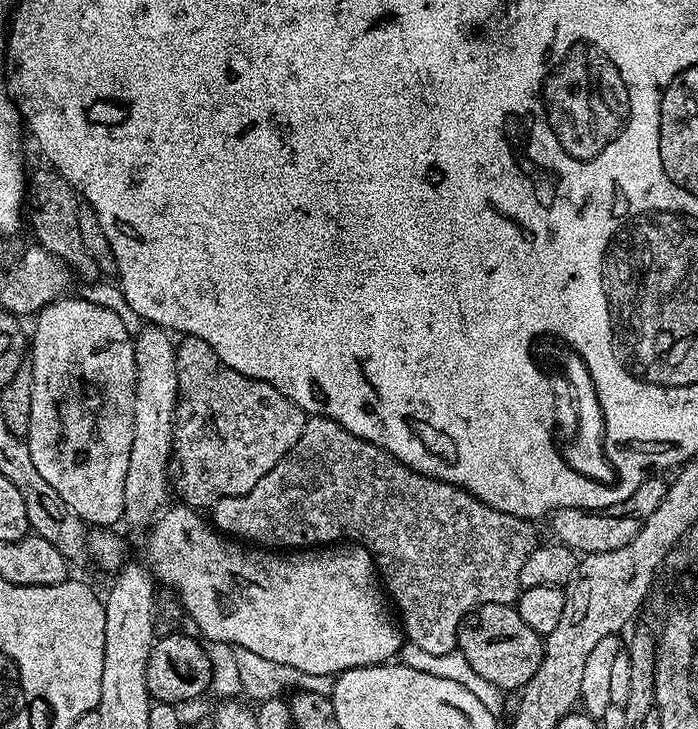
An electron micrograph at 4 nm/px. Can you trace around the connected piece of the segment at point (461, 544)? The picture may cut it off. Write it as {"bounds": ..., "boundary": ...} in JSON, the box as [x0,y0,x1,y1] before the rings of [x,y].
{"bounds":[210,415,538,654],"boundary":[[[309,415],[305,419],[302,438],[298,438],[298,442],[294,442],[292,449],[278,461],[274,470],[270,470],[270,474],[261,478],[258,486],[254,486],[254,490],[250,490],[244,496],[222,498],[212,505],[210,520],[221,533],[227,534],[229,537],[239,538],[241,541],[251,542],[256,546],[267,546],[272,550],[304,550],[309,546],[332,546],[339,541],[336,540],[339,536],[349,536],[352,539],[349,541],[365,548],[375,560],[376,571],[382,577],[383,587],[386,589],[391,603],[392,600],[396,603],[397,609],[395,608],[395,611],[398,613],[398,620],[402,625],[402,632],[407,643],[418,646],[421,650],[426,650],[426,654],[450,654],[457,651],[456,639],[460,633],[460,624],[469,612],[480,607],[481,604],[515,605],[516,598],[522,591],[520,586],[522,562],[526,562],[526,558],[530,558],[530,554],[538,546],[536,532],[532,529],[535,527],[529,521],[520,516],[506,514],[502,510],[494,510],[490,506],[486,506],[479,498],[471,496],[465,488],[436,480],[433,476],[424,476],[420,472],[413,472],[398,458],[394,458],[386,450],[350,434],[350,430],[338,426],[338,422],[325,416],[313,415]]]}

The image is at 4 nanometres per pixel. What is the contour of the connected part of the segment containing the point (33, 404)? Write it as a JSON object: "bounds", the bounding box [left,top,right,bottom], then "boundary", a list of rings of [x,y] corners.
{"bounds":[26,298,136,526],"boundary":[[[61,298],[55,300],[53,304],[48,304],[42,311],[35,313],[36,329],[30,332],[30,363],[32,365],[32,393],[30,394],[30,426],[28,427],[28,435],[26,443],[30,450],[30,458],[34,460],[34,467],[38,470],[38,474],[42,474],[42,478],[46,478],[46,482],[50,482],[50,486],[54,486],[54,490],[58,490],[58,498],[62,498],[62,502],[66,502],[66,506],[70,506],[70,510],[74,510],[74,514],[78,514],[78,518],[83,520],[88,526],[116,526],[112,524],[121,523],[124,515],[124,491],[126,490],[126,466],[130,466],[130,446],[134,446],[134,398],[136,397],[136,363],[134,362],[134,336],[127,326],[123,324],[120,312],[117,309],[103,308],[100,304],[95,304],[92,300],[68,300],[69,298]]]}

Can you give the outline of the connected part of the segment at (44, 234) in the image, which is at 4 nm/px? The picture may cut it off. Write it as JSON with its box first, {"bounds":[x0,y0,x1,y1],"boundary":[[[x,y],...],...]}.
{"bounds":[26,166,101,280],"boundary":[[[43,166],[26,180],[26,220],[32,223],[32,232],[36,235],[35,243],[54,254],[77,277],[92,280],[101,275],[100,267],[94,262],[90,250],[86,250],[86,242],[82,242],[80,217],[82,215],[81,201],[77,189],[66,182],[60,173],[51,167]]]}

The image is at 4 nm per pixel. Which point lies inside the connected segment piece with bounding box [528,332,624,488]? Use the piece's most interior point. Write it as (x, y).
(578, 429)

